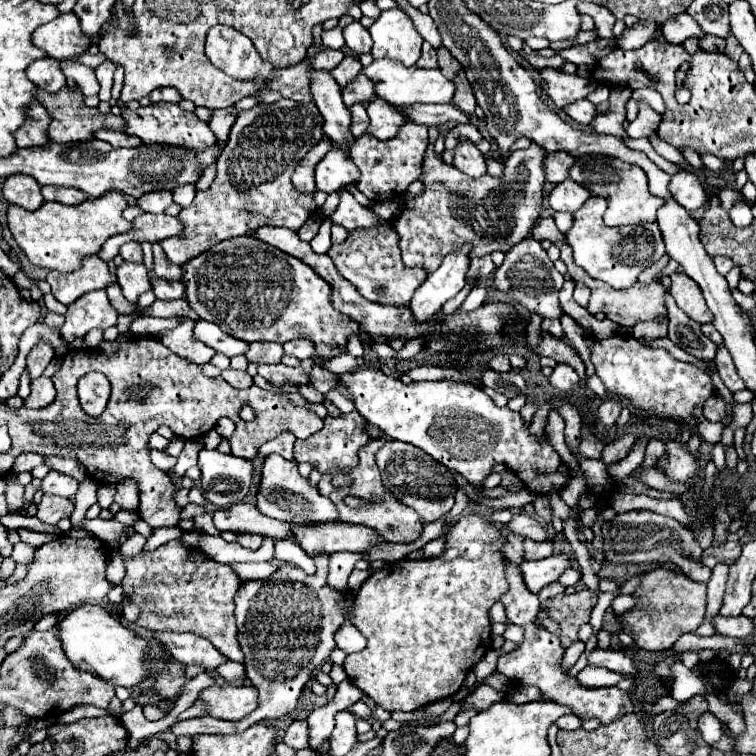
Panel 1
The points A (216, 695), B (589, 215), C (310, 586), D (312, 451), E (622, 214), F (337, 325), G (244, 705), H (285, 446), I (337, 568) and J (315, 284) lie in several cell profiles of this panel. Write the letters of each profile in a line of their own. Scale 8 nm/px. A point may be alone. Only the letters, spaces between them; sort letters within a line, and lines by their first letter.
A G
B
C
D
E
F J
H
I

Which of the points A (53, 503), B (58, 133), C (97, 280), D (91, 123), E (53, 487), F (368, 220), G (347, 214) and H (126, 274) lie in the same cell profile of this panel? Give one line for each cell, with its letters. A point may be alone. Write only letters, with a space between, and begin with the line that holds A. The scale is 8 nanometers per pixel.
A
B D
C
E
F G
H

